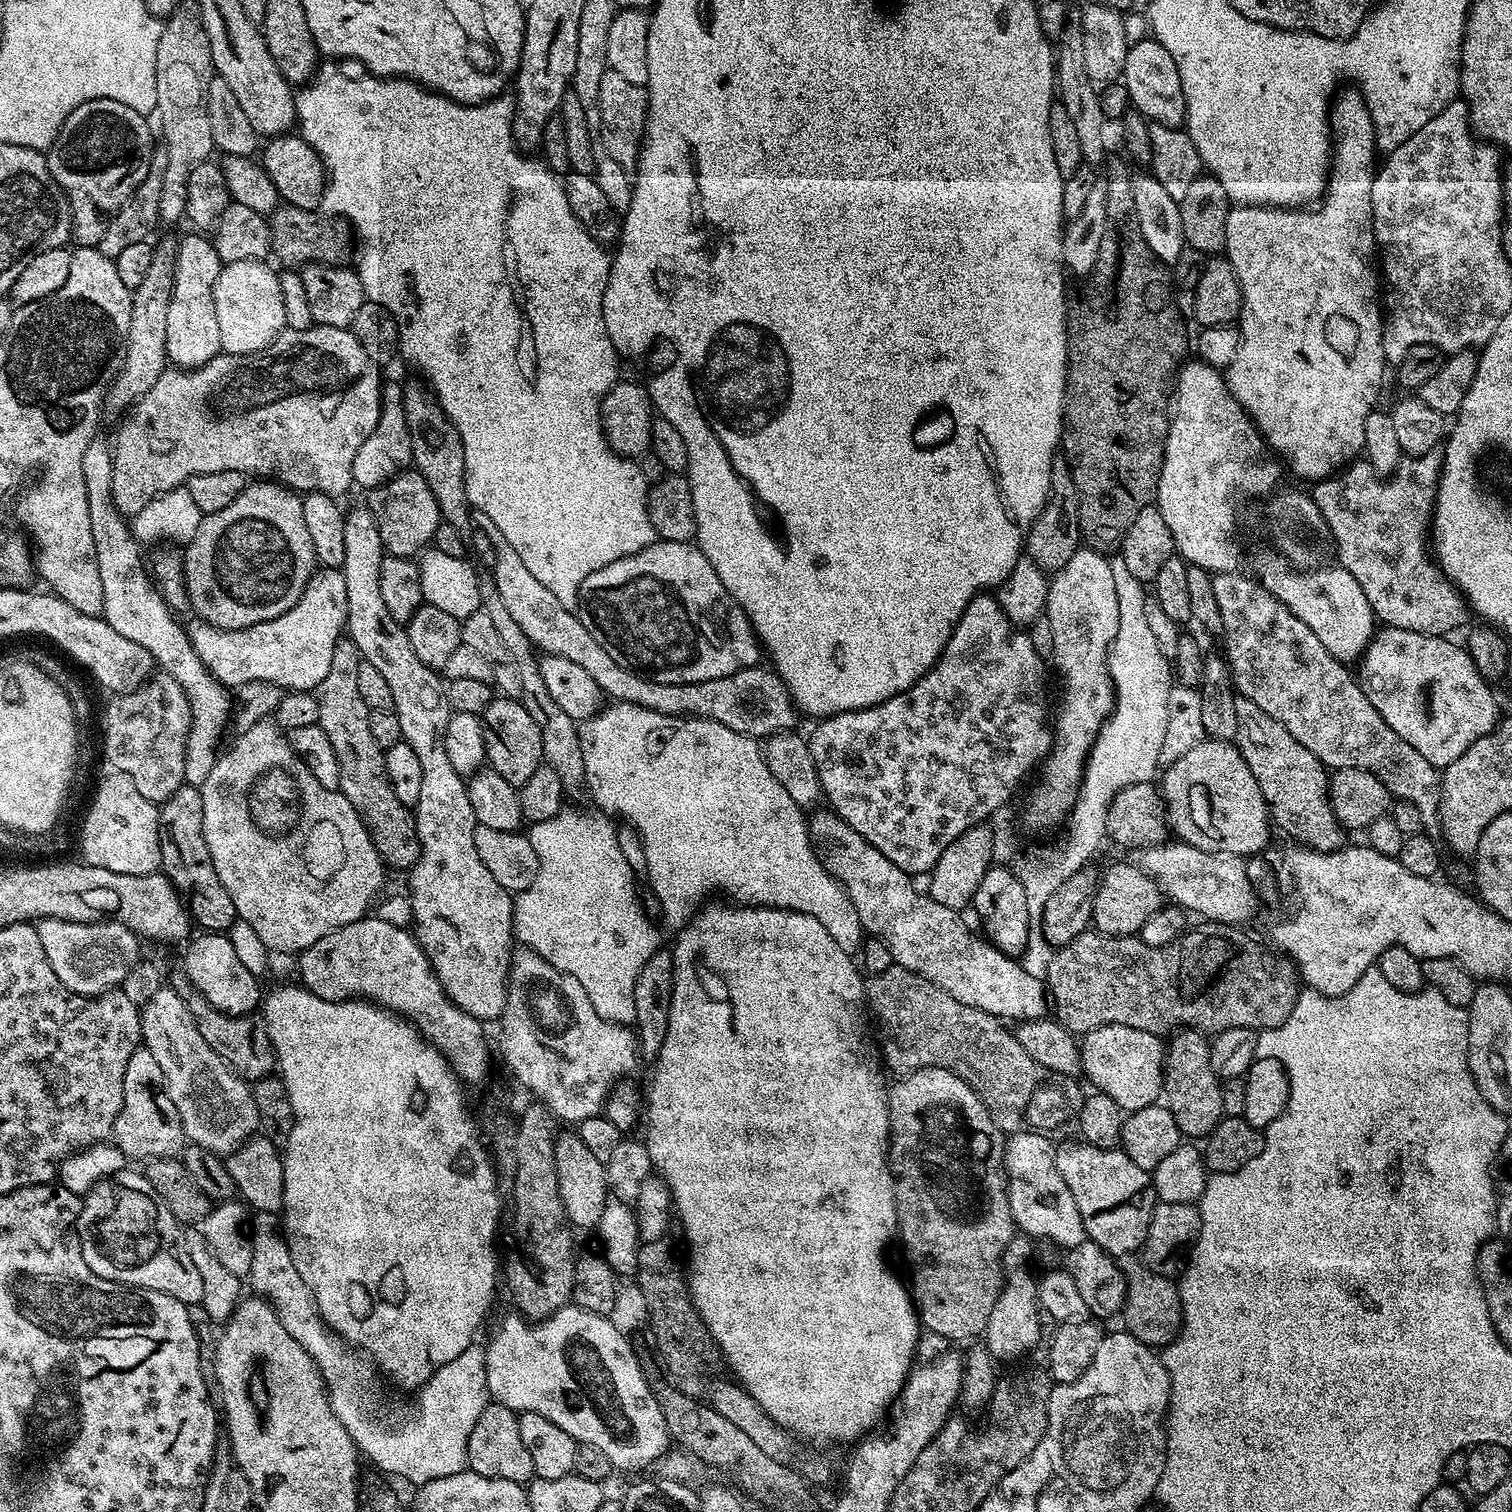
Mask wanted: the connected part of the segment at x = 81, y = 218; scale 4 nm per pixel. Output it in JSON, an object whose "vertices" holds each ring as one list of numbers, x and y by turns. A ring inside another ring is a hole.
{"vertices":[[102,98,101,100,91,100,90,102,82,102,82,106,75,108,66,118,66,122,62,126,62,130,58,130,58,138,54,138,52,147,48,149,46,155,48,158,48,169,54,178,54,182,66,194,66,198,70,202,70,210,72,211,72,240,81,248,97,247,100,239,106,233,107,224,111,221,113,215,128,199,134,194,134,190,139,186,147,176,150,170,151,158,154,151,152,144,152,132,154,136,154,128,147,124,145,113,138,110,130,110,130,106,126,106,122,102,114,102,110,98]]}

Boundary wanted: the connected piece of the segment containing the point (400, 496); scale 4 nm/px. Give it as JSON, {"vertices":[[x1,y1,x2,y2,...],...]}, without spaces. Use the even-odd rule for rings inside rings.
{"vertices":[[405,470,399,476,379,484,367,493,366,507,371,510,382,546,389,556,415,557,435,541,436,531,441,524,438,498,430,490,430,482,415,470]]}

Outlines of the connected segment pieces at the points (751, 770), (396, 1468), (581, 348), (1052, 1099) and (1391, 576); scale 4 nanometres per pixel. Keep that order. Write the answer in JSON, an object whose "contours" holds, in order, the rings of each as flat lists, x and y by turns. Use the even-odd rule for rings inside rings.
{"contours":[[[615,701,603,707,592,717,579,723,579,741,582,747,582,760,586,765,585,783,599,808,608,814,620,816,640,835,640,848,644,851,644,864,648,867,648,880,652,883,652,892,664,904,696,904,701,903,700,896,721,888,729,892,733,901,744,906,763,906,766,908,787,908,790,912,810,914,810,918,818,918,822,926,850,954,861,951,866,940,864,927,860,925,858,910,848,897,848,890,836,877,825,870,824,864,812,847,812,837,808,834,808,821,805,813,786,794,782,782,770,774,770,766,764,761,764,749,753,737,742,734,738,730,730,730,730,726,722,726,722,722,714,722,705,716,671,716,659,713,658,710,648,710,638,704,627,704]],[[274,1212,253,1215,254,1258,250,1262,247,1283,252,1283,251,1291,255,1295,272,1305,294,1342,314,1358,324,1378,330,1406,342,1426,346,1426,357,1448,382,1471,397,1472,412,1486,425,1484,434,1478,450,1478,450,1474,465,1471,468,1468,468,1439,479,1415,490,1403,484,1364,453,1362,439,1368,418,1389,417,1396,420,1397,408,1420,408,1428,400,1428,400,1416,395,1406,384,1397,385,1381,376,1365,348,1341,340,1339,321,1318,306,1282,302,1282,302,1274,298,1274,298,1266,294,1266,288,1241,278,1231,281,1224,281,1217],[388,1448,392,1452,388,1452]],[[324,63,317,67,316,75,295,93,298,135,312,146,324,163,326,183,320,208,341,221,352,223,351,231,354,236,356,231,360,239,358,271,365,297,371,303,388,309,398,326,399,355,404,355,405,362,413,364,421,372,419,375,436,393,436,400,458,430,466,458,464,477,469,505,482,513,497,533,500,531,504,535,505,542,516,551,524,570,534,574,543,586,561,598,575,597,580,584,594,570,618,558,638,554,638,550,656,543,658,539,648,513,650,480,644,476,635,459,619,456,610,447,604,437,600,417,600,407,606,394,618,382,616,367,622,364,602,318,609,253,604,253,607,251,599,242,586,234,582,222,578,222,574,210,570,210,563,179,543,159,536,157,535,160,520,153,521,145,512,133,516,106,511,95,493,96,480,104,459,104,414,80,381,78,371,74,347,76,332,65,335,63]],[[893,964,884,972,871,975,865,981,865,999,867,1000,874,1024,878,1026,876,1036,885,1067,903,1076,915,1070,926,1067,941,1067,956,1073,960,1079,968,1083,979,1095,991,1114,1012,1116,1008,1124,1000,1127,1001,1132,1011,1134,1021,1130,1031,1130,1052,1134,1055,1128,1060,1128,1068,1119,1073,1119,1074,1104,1077,1099,1073,1077,1058,1074,1030,1058,1016,1039,1015,1033,1004,1028,1003,1021,981,1008,966,1006,913,971]],[[1441,445,1424,455,1401,457,1400,465,1387,478,1377,476,1367,462,1353,462,1327,480,1315,481,1313,488,1316,489,1311,489,1310,495,1328,523,1334,556,1336,552,1340,559,1337,560,1339,567,1354,574,1358,586,1362,586,1362,594,1366,594,1366,602,1370,602,1376,612,1377,621,1386,622,1390,628,1447,637,1452,634,1448,632,1455,628,1463,629,1469,623,1470,609,1460,589,1440,571,1430,555,1430,513,1443,467,1444,449]]]}

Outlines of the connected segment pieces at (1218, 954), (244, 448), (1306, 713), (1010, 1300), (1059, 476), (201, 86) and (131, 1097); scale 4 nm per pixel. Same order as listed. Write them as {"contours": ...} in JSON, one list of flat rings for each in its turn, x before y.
{"contours":[[[1095,930,1083,932,1074,942,1070,942,1064,948,1053,951,1050,970,1046,977,1046,991,1050,997,1051,1007,1056,1008,1055,1019,1067,1032,1083,1034,1094,1030,1103,1024,1117,1024,1118,1026,1134,1026,1138,1030,1152,1032,1158,1037,1171,1033,1173,1030,1182,1028,1195,1028,1205,1034,1225,1032,1228,1028,1251,1028,1263,1030,1273,1028,1290,1016,1290,1010,1294,1010,1296,1000,1302,991,1301,981,1291,960,1279,958,1274,960,1267,956,1256,944,1235,944,1224,936,1203,936,1202,933,1192,933,1192,930,1185,931,1179,940,1170,942,1166,946,1146,946,1146,942,1140,940,1139,935,1134,936,1105,936]],[[313,323,306,330,294,330,288,328,276,337,276,341,266,346,261,352,255,352,249,356,230,356,221,354,213,356,210,362,206,362,200,368,181,370,175,366,169,367,146,390,144,397,132,405,127,413,128,420,120,424,116,432,116,444,111,449,113,464,113,502,117,510,125,517,136,515,142,506,149,504,156,496,166,494,170,490,187,485,188,480,194,474,214,474,218,470,234,470,242,472,252,478,271,478,281,485,287,486,297,493,321,492,327,496,343,497,343,492,348,487,353,487,352,471,354,470,354,454,358,454,358,446,370,438,374,426,378,426,380,417,380,394,382,391,382,379,375,363,368,359,366,350,362,350,362,342,352,333,351,328,339,328,338,326,326,326]],[[1243,571,1234,572,1217,572,1212,576,1212,585,1214,586,1214,598,1218,598,1218,606,1222,614,1222,626,1224,631,1222,639,1224,639,1223,651,1226,653,1228,669,1232,671,1232,682,1235,691,1241,697,1250,702,1254,702,1254,706,1258,706,1258,710,1266,710,1266,714,1270,714,1270,718,1274,718,1278,722,1282,722,1282,726,1286,726,1286,730,1290,730,1290,734,1298,742,1302,742,1302,746,1306,746,1306,750,1310,750,1310,754,1314,754,1314,758,1318,758,1324,763,1325,768,1335,770,1338,768,1361,768,1370,774,1374,774,1382,782,1382,786,1386,786,1386,790,1396,800,1405,800,1410,802,1418,810,1418,814,1422,814,1422,822,1425,826,1432,826,1437,823,1440,814,1440,777,1441,773,1430,762,1426,762,1426,758,1422,758,1422,754,1418,754,1418,750,1414,750,1414,746,1410,746,1410,742,1406,742,1402,738,1398,738,1398,734,1394,734,1394,730,1390,730,1390,726,1386,726,1386,722,1382,718,1382,714,1378,714,1378,710,1374,710,1374,706,1370,702,1367,692,1361,688,1359,681,1355,675,1352,676,1347,672,1345,665,1341,661,1336,660,1330,654,1330,650,1326,650,1326,646,1322,646,1322,642,1318,642,1318,634,1314,634,1314,630,1310,630,1310,626,1306,626,1306,622,1302,622,1302,618,1298,618,1294,613,1285,606,1278,598,1274,598,1263,586,1259,579,1243,576]],[[1016,1234,1003,1252,1001,1264,1004,1268,1004,1288,999,1294,998,1302,987,1319,983,1330,984,1343,991,1356,998,1362,1012,1360,1034,1347,1040,1338,1040,1311,1036,1298,1036,1280,1030,1272,1033,1241,1023,1235]],[[1057,458,1052,461,1050,474,1050,490,1048,501,1042,506,1038,518,1032,523,1026,541,1027,559,1034,561,1045,574,1055,574,1077,550,1082,546,1080,534,1080,493,1074,486,1072,472,1068,468,1068,461]],[[184,11,167,17,162,38,158,38,156,59,158,102,155,115,160,116,158,132,164,135,162,144,168,151,160,208,160,219,164,224,176,224,185,219,190,174,214,152,208,121,208,87,214,75,210,42,199,15,192,13,191,16]],[[143,1046,134,1050,130,1054,130,1062,126,1062,126,1078,124,1079,124,1089,122,1090,122,1110,112,1127,112,1140,117,1148,123,1150,125,1157,141,1162,150,1160,161,1160,167,1156,176,1158,183,1153,186,1147,186,1137,184,1127,178,1118,178,1110,174,1102,170,1102,170,1094,166,1090,166,1078,155,1060,154,1054]]]}

